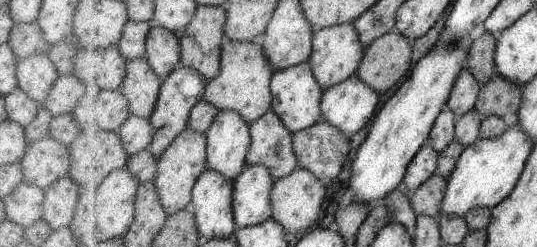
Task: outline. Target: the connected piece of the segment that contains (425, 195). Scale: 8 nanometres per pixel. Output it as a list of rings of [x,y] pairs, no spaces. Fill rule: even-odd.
[[[436,173],[410,195],[411,205],[418,215],[439,218],[448,180]]]

